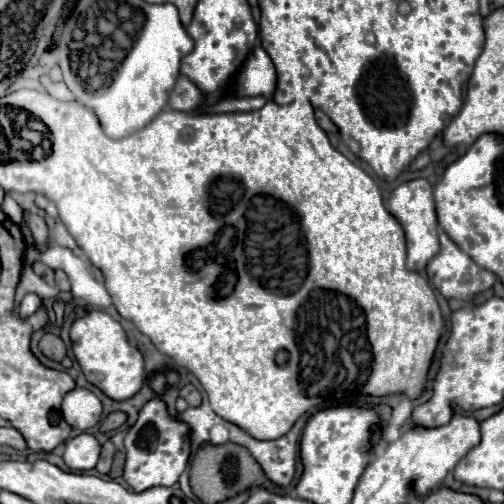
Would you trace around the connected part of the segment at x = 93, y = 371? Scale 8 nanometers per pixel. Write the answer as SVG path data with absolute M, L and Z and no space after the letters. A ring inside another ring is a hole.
M89 310L85 316L71 324L73 354L85 374L85 378L103 390L113 400L127 400L135 396L143 384L143 356L127 342L125 330L107 312Z

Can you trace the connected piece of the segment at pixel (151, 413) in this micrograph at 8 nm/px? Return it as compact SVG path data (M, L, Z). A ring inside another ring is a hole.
M151 400L141 408L135 426L125 436L125 456L127 460L125 460L123 478L135 492L143 492L153 486L173 486L177 484L181 472L187 468L189 462L189 426L171 418L161 400Z

